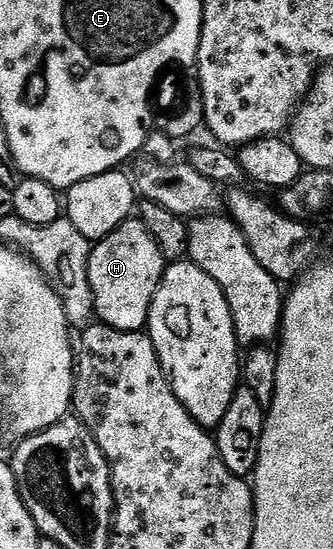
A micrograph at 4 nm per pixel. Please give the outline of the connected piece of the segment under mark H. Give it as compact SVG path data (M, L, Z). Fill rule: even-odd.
M129 218L123 221L103 240L97 241L90 249L90 261L88 262L88 282L92 286L92 298L94 299L94 311L97 319L116 330L124 330L125 332L143 331L150 318L152 298L160 286L162 275L166 272L167 263L168 261L162 255L156 238L138 218Z

